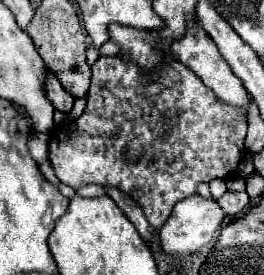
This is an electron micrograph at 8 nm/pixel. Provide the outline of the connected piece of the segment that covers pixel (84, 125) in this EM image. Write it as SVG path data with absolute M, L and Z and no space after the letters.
M100 57L92 65L92 85L90 85L90 91L88 91L88 107L84 109L84 113L76 121L72 121L68 125L62 125L56 131L54 129L50 131L50 163L54 167L56 177L62 183L66 183L66 185L70 185L74 189L78 189L84 183L118 187L120 191L128 193L134 201L138 201L138 205L142 207L148 223L154 229L160 229L166 223L166 219L170 217L172 207L178 201L182 201L182 199L186 199L190 195L196 195L198 193L196 189L198 189L200 183L210 183L212 179L228 179L228 177L234 177L238 173L238 167L246 157L244 139L246 139L246 113L244 113L244 109L238 109L234 105L226 105L224 101L218 101L216 95L212 93L212 89L208 89L206 85L200 85L200 79L186 65L182 65L180 61L172 61L172 63L164 61L154 69L142 69L142 67L138 67L138 65L130 63L130 61L124 61L120 57Z

